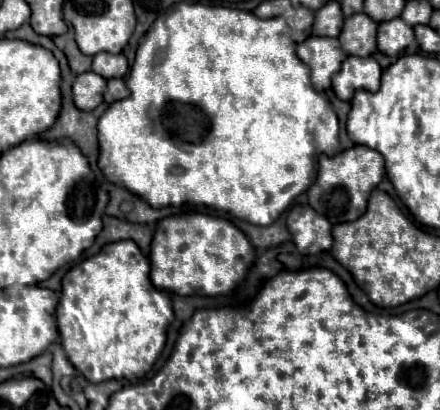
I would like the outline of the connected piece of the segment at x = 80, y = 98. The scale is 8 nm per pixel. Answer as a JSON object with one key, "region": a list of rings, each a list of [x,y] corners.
{"region":[[[89,70],[75,78],[73,82],[73,100],[79,110],[93,110],[103,102],[103,90],[107,80],[97,72]]]}

